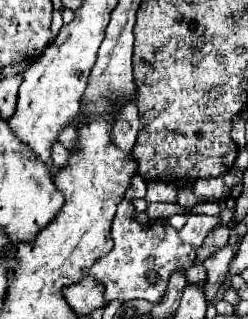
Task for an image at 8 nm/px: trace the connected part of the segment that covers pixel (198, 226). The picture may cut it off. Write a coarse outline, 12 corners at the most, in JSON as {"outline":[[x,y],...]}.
{"outline":[[123,200],[113,250],[85,270],[111,300],[165,296],[217,216],[139,224]]}

